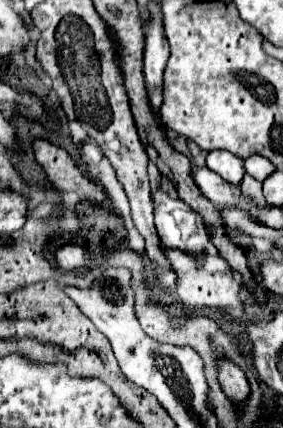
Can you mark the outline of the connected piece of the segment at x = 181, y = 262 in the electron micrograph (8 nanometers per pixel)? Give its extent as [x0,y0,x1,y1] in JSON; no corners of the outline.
[168,250,242,314]

